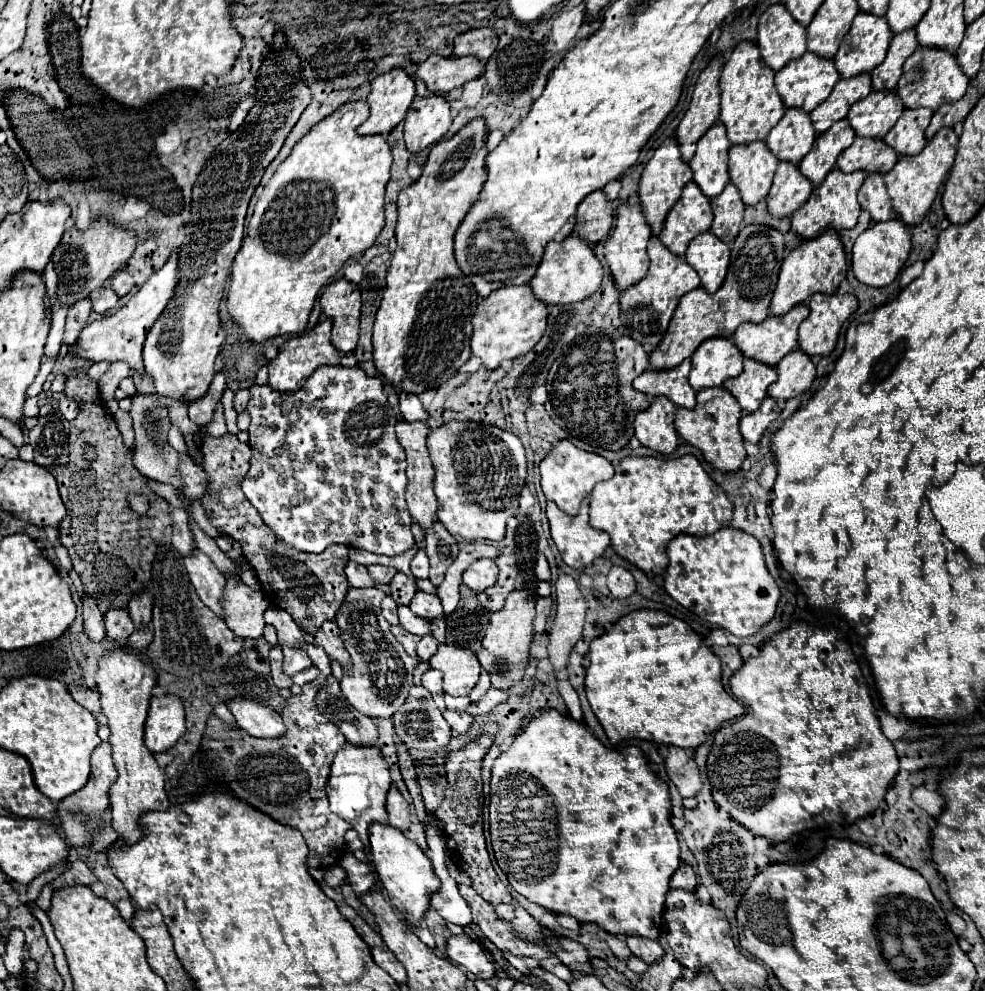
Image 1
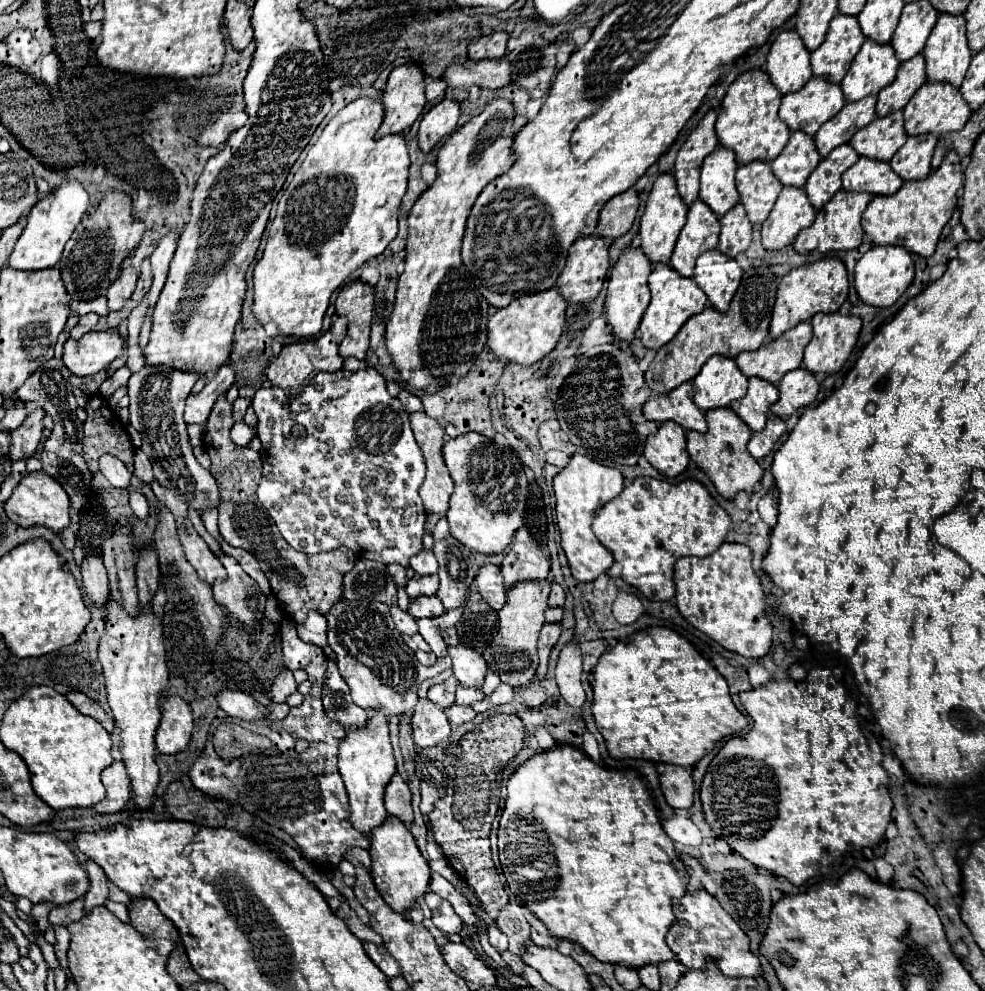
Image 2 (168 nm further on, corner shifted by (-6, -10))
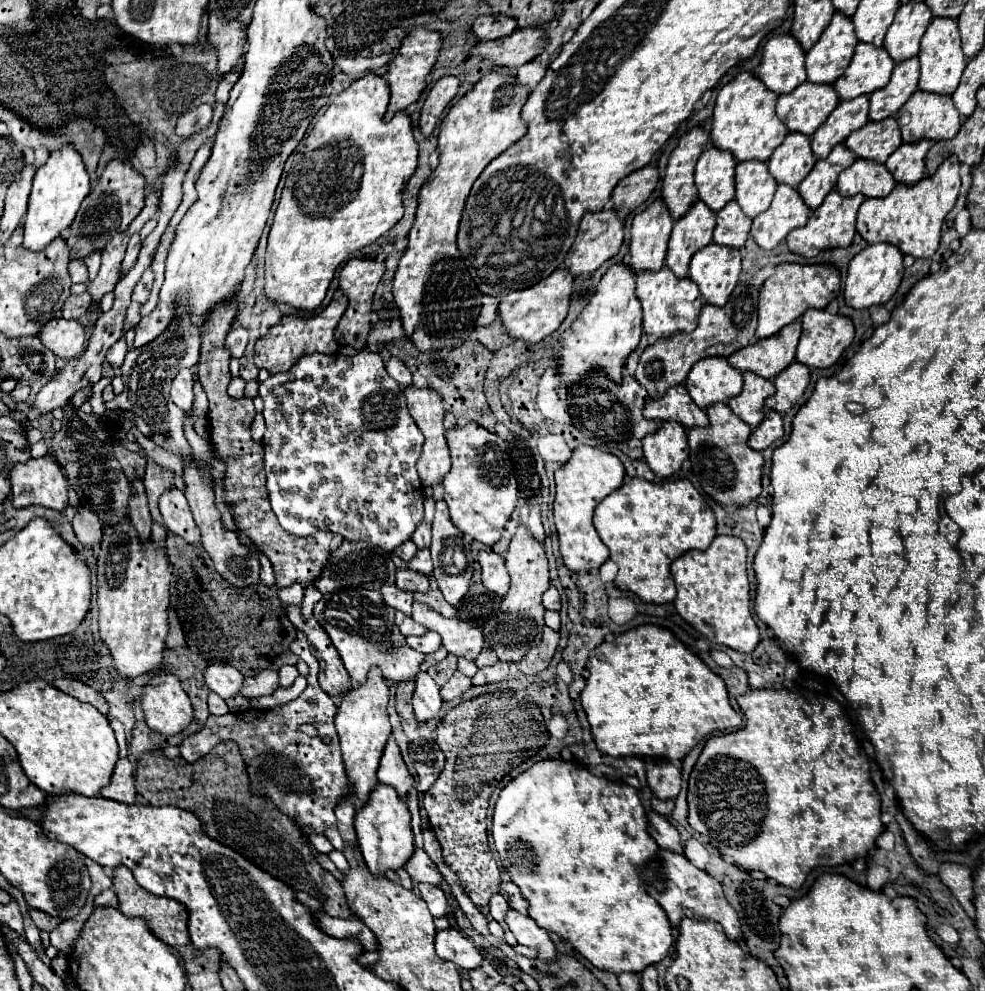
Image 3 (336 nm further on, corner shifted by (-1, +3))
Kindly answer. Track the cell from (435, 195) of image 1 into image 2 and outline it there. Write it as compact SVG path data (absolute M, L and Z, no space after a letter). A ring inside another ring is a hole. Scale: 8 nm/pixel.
M508 100L490 102L480 114L476 114L468 124L454 132L438 152L436 168L438 176L430 188L426 188L414 202L408 216L408 244L406 244L406 268L398 278L396 302L392 316L386 324L386 348L392 356L394 368L400 372L402 380L410 388L426 390L432 384L444 386L462 378L470 372L472 364L478 360L486 346L486 322L488 322L488 302L474 286L468 270L460 258L460 242L464 236L464 226L468 214L478 198L478 194L500 174L504 174L514 158L510 152L514 132L512 132L514 108Z

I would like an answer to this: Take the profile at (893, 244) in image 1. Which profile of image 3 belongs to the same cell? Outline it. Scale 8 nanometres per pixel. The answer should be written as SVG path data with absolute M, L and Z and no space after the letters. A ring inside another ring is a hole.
M889 243L867 245L849 263L845 279L845 303L847 307L853 309L869 309L871 305L885 305L897 291L901 279L903 279L903 253L897 251L897 247L891 247Z

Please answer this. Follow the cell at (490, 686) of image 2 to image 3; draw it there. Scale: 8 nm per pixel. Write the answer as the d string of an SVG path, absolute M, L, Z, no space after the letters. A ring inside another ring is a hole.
M485 645L483 651L479 653L479 657L475 659L475 663L477 663L479 669L481 669L481 667L487 667L487 665L493 665L495 661L497 661L497 655L495 655L495 651L493 651L489 645Z

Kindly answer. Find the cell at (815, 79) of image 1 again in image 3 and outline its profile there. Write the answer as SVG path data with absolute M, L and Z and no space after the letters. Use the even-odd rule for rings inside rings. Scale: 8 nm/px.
M801 83L793 93L781 95L777 101L777 117L793 133L811 137L839 105L837 93L831 87L817 87L815 83Z

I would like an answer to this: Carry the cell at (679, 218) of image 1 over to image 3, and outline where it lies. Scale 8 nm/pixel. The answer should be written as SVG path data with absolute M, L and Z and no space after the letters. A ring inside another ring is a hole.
M697 201L685 217L681 217L671 231L669 251L665 257L665 265L679 277L685 279L689 273L691 257L711 243L711 235L715 229L715 213L705 207L705 203Z

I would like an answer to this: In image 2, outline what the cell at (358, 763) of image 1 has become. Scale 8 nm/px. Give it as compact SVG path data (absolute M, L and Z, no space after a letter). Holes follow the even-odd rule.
M372 712L370 724L366 728L346 732L346 738L340 744L338 770L342 774L348 792L348 802L350 802L348 820L358 832L368 836L372 828L376 828L388 818L388 812L384 808L384 790L392 780L392 776L396 774L394 754L388 738L388 722L384 712Z

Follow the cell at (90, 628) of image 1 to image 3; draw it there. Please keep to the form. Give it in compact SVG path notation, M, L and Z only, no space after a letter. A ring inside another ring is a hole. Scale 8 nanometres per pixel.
M81 505L77 509L77 515L73 519L73 529L75 529L75 535L77 539L83 543L83 545L95 545L101 541L101 529L103 529L103 523L101 519L85 505Z

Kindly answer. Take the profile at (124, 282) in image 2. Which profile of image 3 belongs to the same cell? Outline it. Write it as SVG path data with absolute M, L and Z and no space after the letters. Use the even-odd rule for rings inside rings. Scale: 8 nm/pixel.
M135 233L135 235L129 239L127 253L125 253L125 259L123 259L123 263L121 263L121 271L123 271L123 273L127 273L129 267L133 267L133 263L137 261L139 249L141 249L141 237L139 237L139 233Z

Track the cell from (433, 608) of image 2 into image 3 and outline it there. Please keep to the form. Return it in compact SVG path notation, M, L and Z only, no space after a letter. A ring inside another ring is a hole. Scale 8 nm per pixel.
M409 567L397 569L395 581L397 581L397 587L403 587L403 589L407 589L407 591L421 591L421 593L425 593L425 591L429 589L429 579L427 579L427 575L417 573L417 571L409 569Z

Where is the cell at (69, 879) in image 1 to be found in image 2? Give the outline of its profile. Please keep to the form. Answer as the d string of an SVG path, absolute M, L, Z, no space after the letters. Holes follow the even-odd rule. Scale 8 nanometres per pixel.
M78 898L70 904L64 904L64 906L54 906L50 910L50 924L70 924L70 922L76 922L84 916L84 900Z

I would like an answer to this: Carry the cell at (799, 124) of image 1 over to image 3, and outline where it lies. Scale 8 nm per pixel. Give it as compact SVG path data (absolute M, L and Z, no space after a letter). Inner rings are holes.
M789 133L767 161L769 173L777 183L791 185L793 189L811 173L817 157L811 151L811 139L801 133Z

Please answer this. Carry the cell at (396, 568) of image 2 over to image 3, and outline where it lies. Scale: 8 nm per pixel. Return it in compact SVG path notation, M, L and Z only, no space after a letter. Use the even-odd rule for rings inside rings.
M407 541L407 543L403 543L401 547L397 547L393 553L395 553L395 555L399 555L405 563L409 563L409 559L413 559L413 555L417 553L417 547L415 547L415 543L413 543L413 541Z

